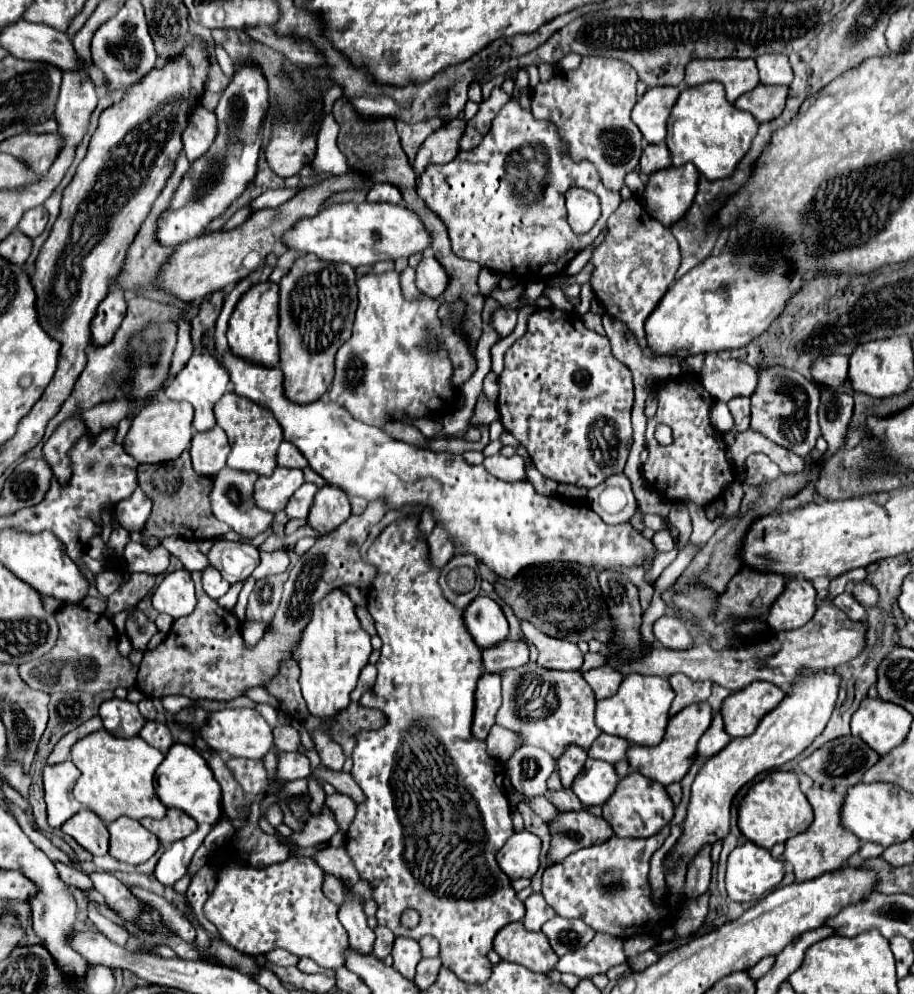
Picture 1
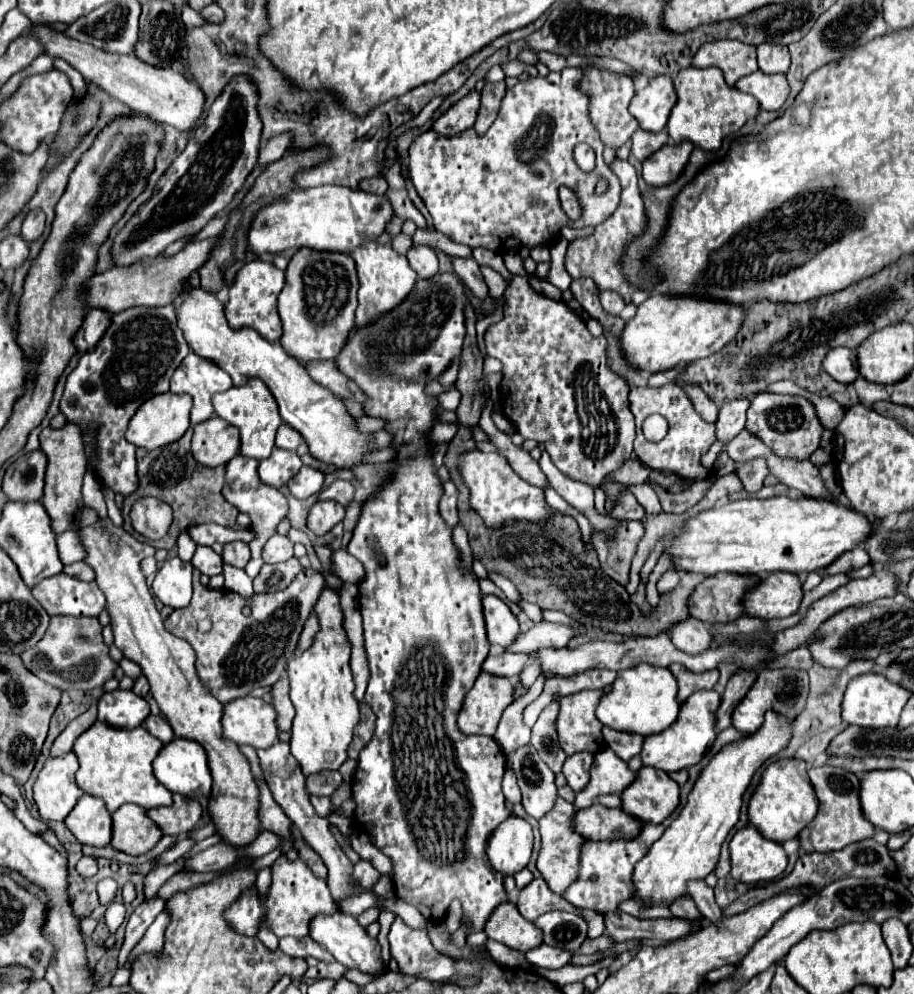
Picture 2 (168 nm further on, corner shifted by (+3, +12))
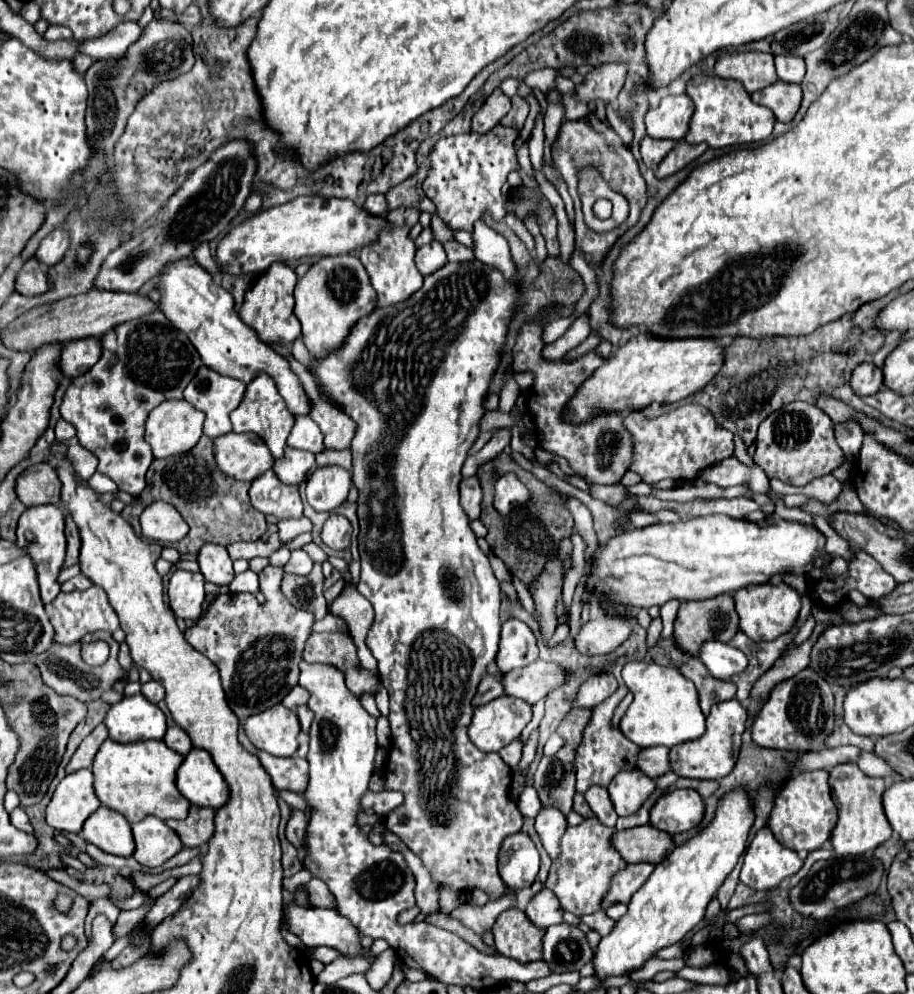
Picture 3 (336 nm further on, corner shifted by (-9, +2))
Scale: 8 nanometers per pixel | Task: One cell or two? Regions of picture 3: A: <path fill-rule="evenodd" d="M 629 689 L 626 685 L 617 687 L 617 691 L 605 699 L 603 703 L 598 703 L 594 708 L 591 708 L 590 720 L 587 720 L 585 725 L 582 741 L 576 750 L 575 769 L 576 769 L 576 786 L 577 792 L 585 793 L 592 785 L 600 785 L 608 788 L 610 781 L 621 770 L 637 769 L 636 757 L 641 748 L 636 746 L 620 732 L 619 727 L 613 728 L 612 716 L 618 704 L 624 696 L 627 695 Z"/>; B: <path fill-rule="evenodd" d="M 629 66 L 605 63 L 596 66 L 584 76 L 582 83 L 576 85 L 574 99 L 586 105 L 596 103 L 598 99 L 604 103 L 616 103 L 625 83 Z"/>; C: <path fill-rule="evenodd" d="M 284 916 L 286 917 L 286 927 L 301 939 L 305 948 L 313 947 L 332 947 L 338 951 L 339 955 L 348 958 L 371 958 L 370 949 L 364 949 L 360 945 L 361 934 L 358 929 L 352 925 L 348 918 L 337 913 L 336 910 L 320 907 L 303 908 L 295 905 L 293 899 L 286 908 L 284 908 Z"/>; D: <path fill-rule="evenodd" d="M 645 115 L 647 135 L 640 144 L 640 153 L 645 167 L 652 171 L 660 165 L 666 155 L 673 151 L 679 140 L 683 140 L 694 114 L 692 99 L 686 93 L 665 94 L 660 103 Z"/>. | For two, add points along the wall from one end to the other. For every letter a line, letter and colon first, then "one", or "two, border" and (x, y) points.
A: one
B: one
C: one
D: two, border (647, 135), (654, 138), (670, 138), (676, 142)

